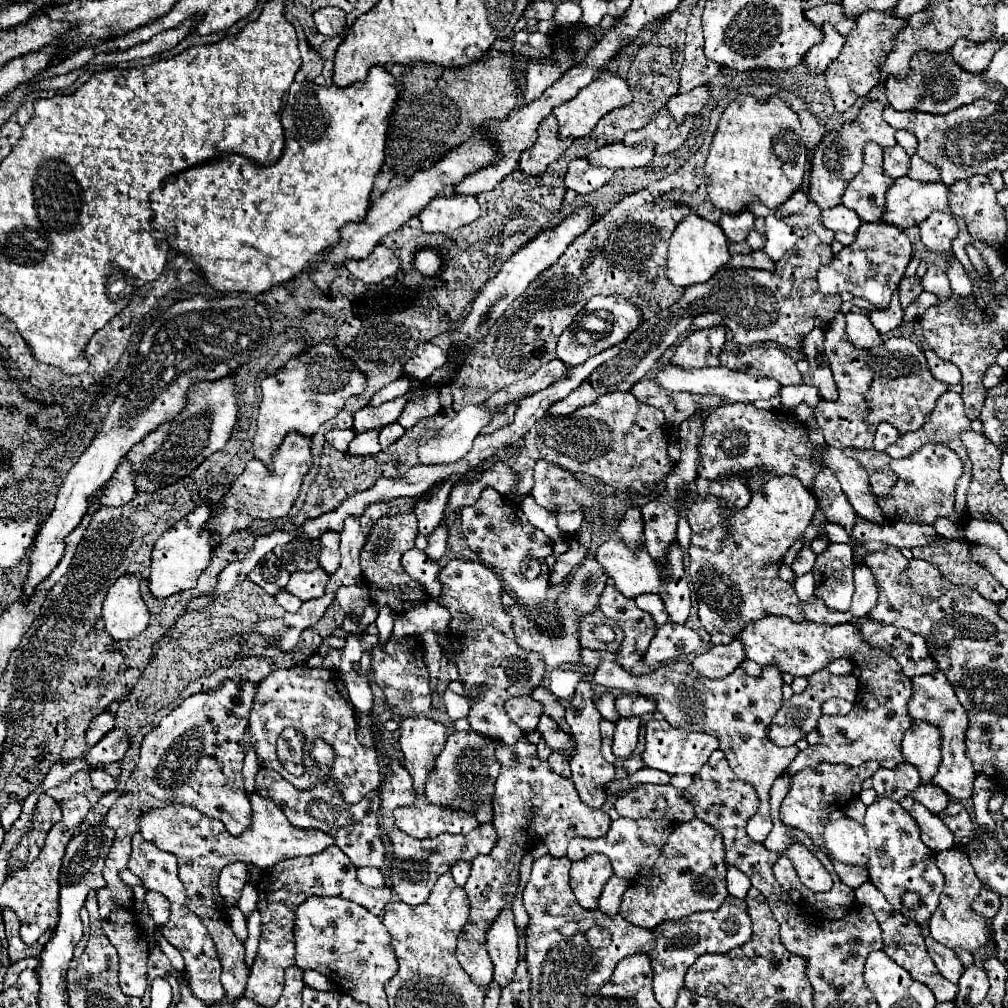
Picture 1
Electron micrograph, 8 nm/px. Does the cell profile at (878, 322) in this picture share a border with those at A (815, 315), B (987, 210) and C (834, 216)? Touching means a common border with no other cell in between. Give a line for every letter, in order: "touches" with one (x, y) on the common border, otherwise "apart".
A: apart
B: apart
C: apart

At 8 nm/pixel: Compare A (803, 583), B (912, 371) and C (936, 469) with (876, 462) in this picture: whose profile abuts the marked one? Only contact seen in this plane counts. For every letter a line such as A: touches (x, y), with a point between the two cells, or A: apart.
A: apart
B: touches (858, 447)
C: touches (895, 480)

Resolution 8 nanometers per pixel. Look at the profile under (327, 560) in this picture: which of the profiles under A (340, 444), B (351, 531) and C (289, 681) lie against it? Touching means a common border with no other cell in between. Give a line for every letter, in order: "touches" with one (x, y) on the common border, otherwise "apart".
A: apart
B: touches (340, 542)
C: apart

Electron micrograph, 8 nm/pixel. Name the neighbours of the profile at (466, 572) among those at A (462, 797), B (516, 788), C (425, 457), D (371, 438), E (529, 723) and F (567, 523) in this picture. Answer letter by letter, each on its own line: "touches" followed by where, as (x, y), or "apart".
A: touches (477, 732)
B: touches (508, 743)
C: apart
D: apart
E: touches (508, 715)
F: apart

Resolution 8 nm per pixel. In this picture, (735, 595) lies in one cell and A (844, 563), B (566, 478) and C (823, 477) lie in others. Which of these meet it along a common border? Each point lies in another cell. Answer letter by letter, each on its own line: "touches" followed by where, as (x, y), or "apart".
A: touches (851, 596)
B: apart
C: touches (814, 498)

